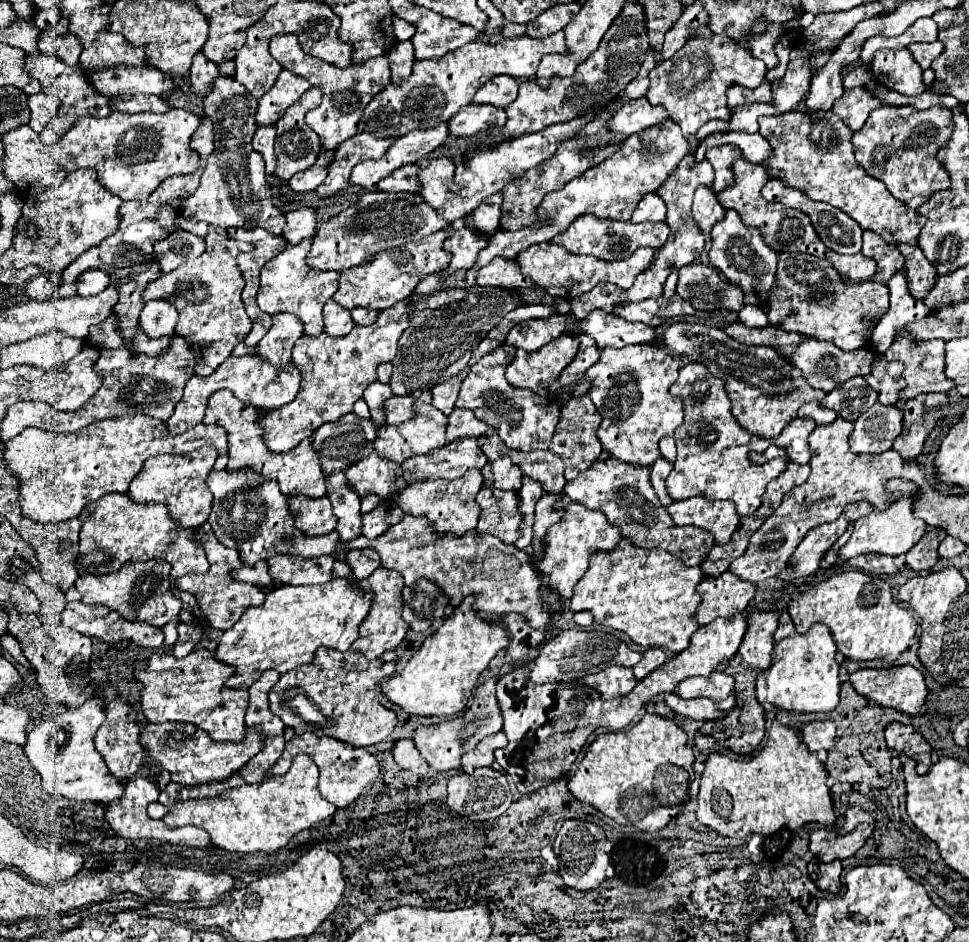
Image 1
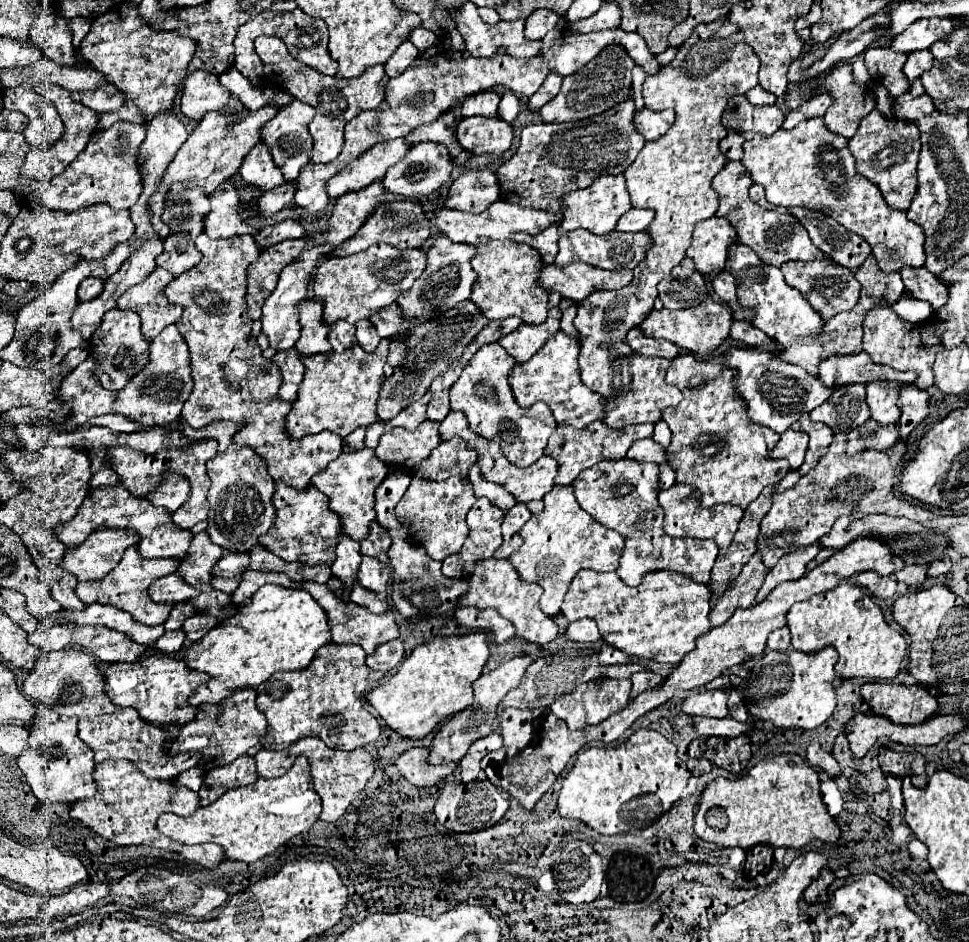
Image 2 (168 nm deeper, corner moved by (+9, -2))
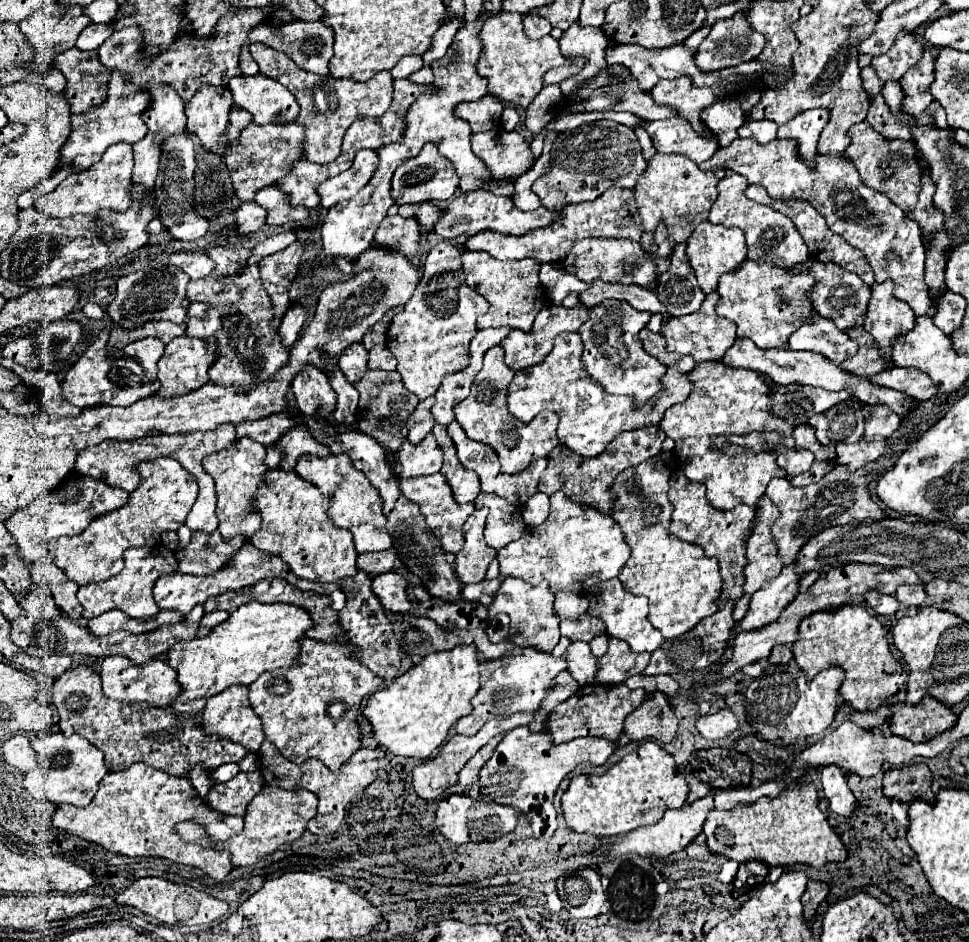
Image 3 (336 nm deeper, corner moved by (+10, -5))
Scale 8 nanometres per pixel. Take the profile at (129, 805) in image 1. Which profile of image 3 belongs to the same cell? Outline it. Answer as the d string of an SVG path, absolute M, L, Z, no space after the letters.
M134 763L122 771L110 771L98 785L98 793L84 809L74 805L58 805L52 823L72 835L102 845L104 849L128 857L164 857L174 863L192 865L202 869L216 881L222 881L230 869L230 853L214 847L196 847L180 839L172 827L176 821L198 821L206 827L212 839L224 841L242 831L242 817L222 815L206 807L190 785L190 779L172 777L162 771L146 767L146 763Z

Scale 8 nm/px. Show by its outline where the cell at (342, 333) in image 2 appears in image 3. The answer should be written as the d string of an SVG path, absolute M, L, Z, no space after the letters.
M352 343L350 347L346 347L338 359L338 367L342 369L342 373L346 375L346 379L350 383L356 383L358 379L362 379L362 375L368 369L368 359L366 359L366 349L364 343Z

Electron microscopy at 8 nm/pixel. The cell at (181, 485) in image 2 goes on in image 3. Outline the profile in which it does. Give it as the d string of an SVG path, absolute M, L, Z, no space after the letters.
M170 457L144 461L142 465L138 465L138 473L142 477L142 483L136 491L130 493L130 503L126 507L94 519L82 531L82 535L52 539L48 543L48 549L54 553L54 563L70 581L78 585L88 585L110 579L122 571L122 553L126 549L160 543L162 533L176 531L180 525L184 525L184 519L198 495L196 479Z

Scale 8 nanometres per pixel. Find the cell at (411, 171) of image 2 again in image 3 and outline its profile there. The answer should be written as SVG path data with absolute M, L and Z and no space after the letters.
M426 143L420 153L406 163L402 163L394 177L392 177L392 197L398 205L414 205L414 203L424 203L424 201L444 201L454 195L458 187L458 177L454 175L452 163L442 157L436 149L434 143Z

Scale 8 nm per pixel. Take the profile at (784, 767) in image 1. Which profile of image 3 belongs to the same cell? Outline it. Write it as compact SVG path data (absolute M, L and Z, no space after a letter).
M794 783L774 799L760 797L750 805L738 803L730 811L710 811L702 831L712 853L724 855L738 863L758 859L768 865L808 863L820 869L828 861L846 859L846 847L818 807L814 783Z

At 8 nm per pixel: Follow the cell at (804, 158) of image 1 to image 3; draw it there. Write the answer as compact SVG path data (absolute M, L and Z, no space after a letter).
M738 137L738 139L732 141L730 147L720 147L708 161L704 161L700 165L700 169L708 171L708 169L714 169L716 165L726 165L728 169L744 175L750 185L762 185L772 199L800 199L800 201L810 203L826 219L828 227L834 233L842 235L852 247L860 249L866 255L870 267L874 269L874 279L878 283L882 283L884 279L892 279L896 283L894 295L898 299L906 301L916 315L926 315L928 309L932 307L932 301L930 301L930 295L928 295L928 287L924 283L926 247L924 247L922 231L920 231L918 223L908 219L906 213L902 209L898 209L886 195L866 187L860 181L854 163L850 159L846 159L844 153L842 155L822 155L822 153L818 153L816 157L818 159L814 159L814 163L806 163L806 159L802 159L798 155L798 145L796 145L794 139L774 139L768 145L762 145L762 143L756 143L754 139L740 139Z

